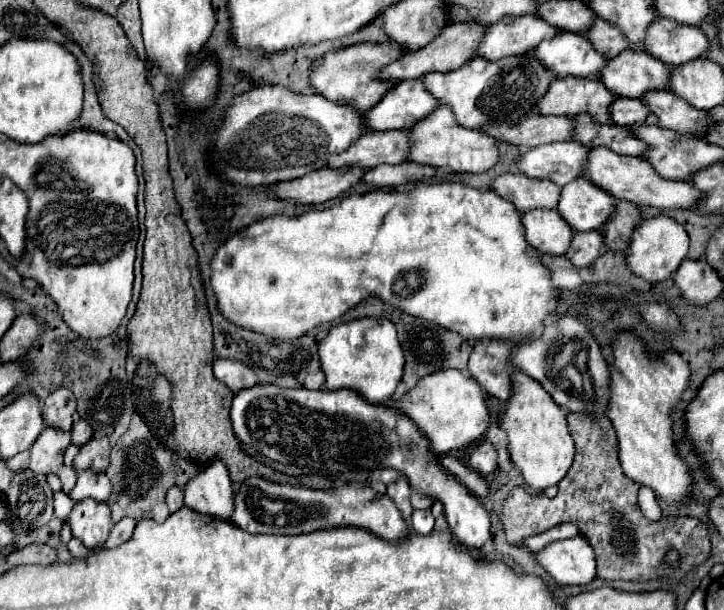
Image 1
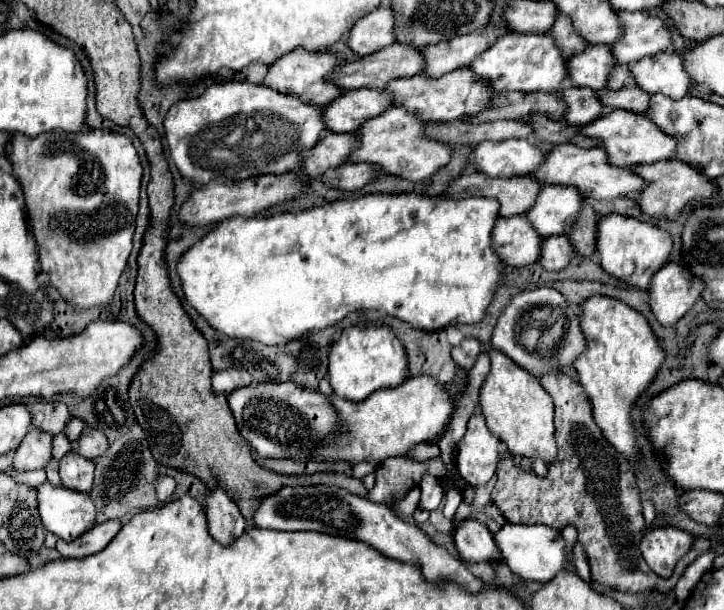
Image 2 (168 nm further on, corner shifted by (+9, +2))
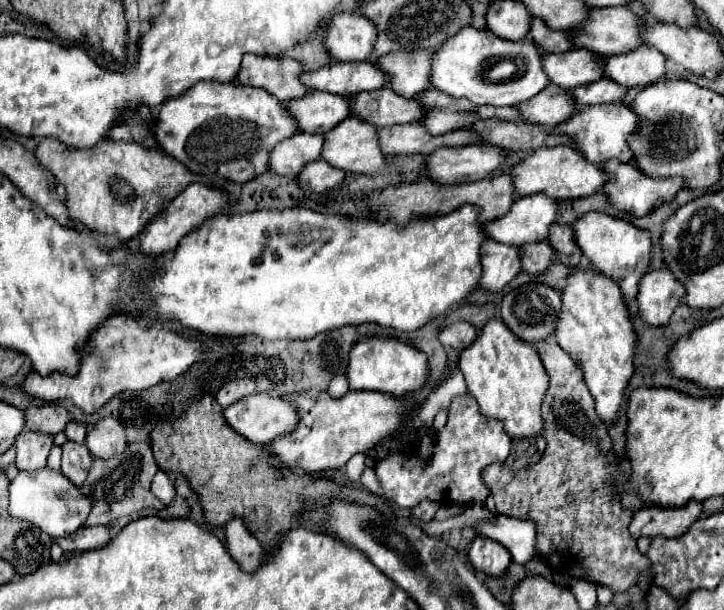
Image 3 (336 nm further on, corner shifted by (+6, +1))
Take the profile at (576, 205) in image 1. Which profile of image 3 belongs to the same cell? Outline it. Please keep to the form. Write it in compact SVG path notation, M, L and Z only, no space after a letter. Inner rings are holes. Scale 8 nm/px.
M521 196L513 202L509 214L497 222L485 222L483 230L489 238L505 244L523 246L529 242L543 242L549 236L549 226L557 220L559 204L545 196Z

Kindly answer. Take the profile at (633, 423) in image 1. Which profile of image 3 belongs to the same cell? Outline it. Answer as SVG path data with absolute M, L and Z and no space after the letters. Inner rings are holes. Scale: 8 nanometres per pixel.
M577 270L567 282L567 288L561 292L563 312L557 322L557 342L579 364L585 384L595 398L597 416L611 426L617 422L623 392L633 376L637 334L623 294L613 280L593 270Z

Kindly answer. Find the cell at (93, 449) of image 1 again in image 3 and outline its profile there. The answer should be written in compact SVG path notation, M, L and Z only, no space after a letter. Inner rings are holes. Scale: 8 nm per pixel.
M103 418L99 420L85 438L85 446L89 448L93 458L113 458L125 450L125 434L123 426L115 418Z

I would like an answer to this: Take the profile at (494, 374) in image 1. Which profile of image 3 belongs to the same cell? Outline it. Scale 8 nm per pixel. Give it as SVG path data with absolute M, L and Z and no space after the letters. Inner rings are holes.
M457 322L449 328L445 328L441 334L439 334L439 340L443 346L451 346L455 350L465 350L473 344L473 340L477 338L477 328L473 328L471 324L467 322Z

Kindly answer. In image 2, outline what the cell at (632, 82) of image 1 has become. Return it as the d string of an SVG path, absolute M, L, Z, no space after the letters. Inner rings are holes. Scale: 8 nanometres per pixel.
M588 45L582 53L568 59L566 71L574 87L588 87L600 91L606 85L608 71L614 67L616 59L608 45Z

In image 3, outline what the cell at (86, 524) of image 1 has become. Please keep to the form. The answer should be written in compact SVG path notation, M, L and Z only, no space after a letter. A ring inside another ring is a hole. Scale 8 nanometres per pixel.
M43 468L35 474L19 472L19 476L9 484L9 514L13 518L25 518L37 528L47 532L51 538L65 538L79 530L85 524L85 518L91 512L91 504L85 494L79 492L61 472Z

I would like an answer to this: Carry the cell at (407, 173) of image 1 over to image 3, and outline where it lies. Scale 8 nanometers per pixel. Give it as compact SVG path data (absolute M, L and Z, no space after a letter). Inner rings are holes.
M317 160L317 162L309 162L309 166L305 166L305 170L301 170L301 174L297 176L299 184L305 190L313 190L313 192L325 192L331 190L335 186L339 186L345 178L345 172L341 168L335 168L331 164L327 164L325 160Z

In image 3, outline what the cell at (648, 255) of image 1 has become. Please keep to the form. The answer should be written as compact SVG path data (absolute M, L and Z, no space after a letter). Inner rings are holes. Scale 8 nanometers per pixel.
M589 212L583 218L579 218L573 224L577 232L577 244L581 246L583 254L595 264L595 268L605 274L607 278L615 280L623 292L625 304L637 296L639 292L639 282L641 278L649 272L649 262L651 262L651 234L649 230L637 228L627 220L607 216L603 212Z

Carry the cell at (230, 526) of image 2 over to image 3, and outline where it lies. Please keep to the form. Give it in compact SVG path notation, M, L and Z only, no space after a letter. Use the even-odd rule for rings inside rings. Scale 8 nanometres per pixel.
M241 518L229 520L223 528L227 538L227 550L233 556L233 560L245 572L253 572L263 558L263 548L257 542L257 538L245 528L245 522Z

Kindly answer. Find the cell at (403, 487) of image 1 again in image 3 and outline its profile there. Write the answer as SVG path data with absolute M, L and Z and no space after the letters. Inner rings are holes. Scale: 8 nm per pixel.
M365 468L363 476L361 476L361 484L363 484L363 486L369 490L369 492L377 494L379 482L377 482L377 478L375 478L375 472L373 472L373 468Z

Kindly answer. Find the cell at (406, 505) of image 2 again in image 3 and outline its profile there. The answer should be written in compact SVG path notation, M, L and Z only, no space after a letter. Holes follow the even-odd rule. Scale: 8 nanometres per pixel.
M467 394L453 400L449 420L435 438L429 464L419 460L415 454L411 454L411 458L409 454L391 454L383 460L377 460L375 474L381 484L381 494L399 508L413 510L423 500L443 502L443 498L455 504L467 504L471 500L485 502L489 488L485 486L481 474L489 464L505 462L509 454L511 438L503 430L501 422L483 418L475 398Z

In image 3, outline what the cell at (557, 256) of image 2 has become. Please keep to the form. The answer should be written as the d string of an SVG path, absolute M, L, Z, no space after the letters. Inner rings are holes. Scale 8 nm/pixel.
M545 240L545 242L521 246L521 256L523 256L521 264L523 264L525 272L529 272L529 274L541 274L541 272L545 272L553 264L555 250Z

